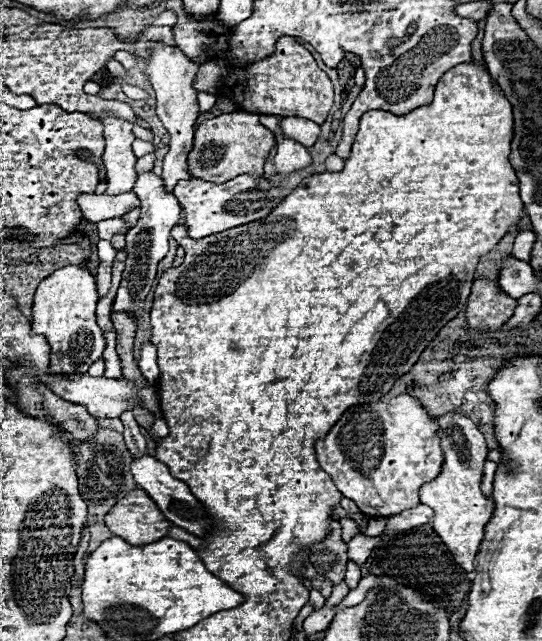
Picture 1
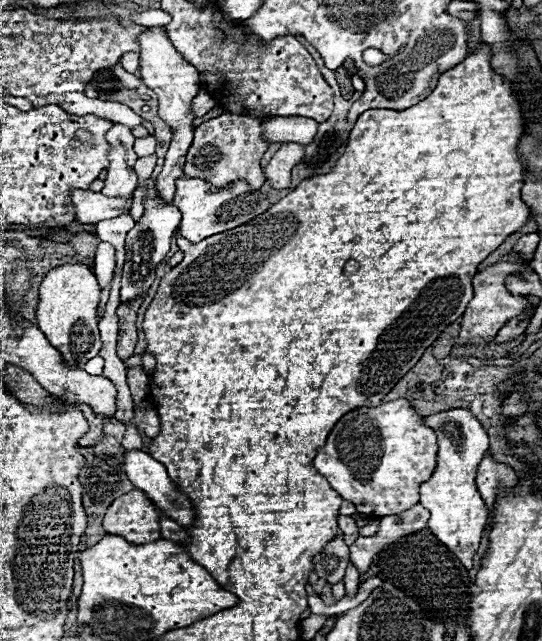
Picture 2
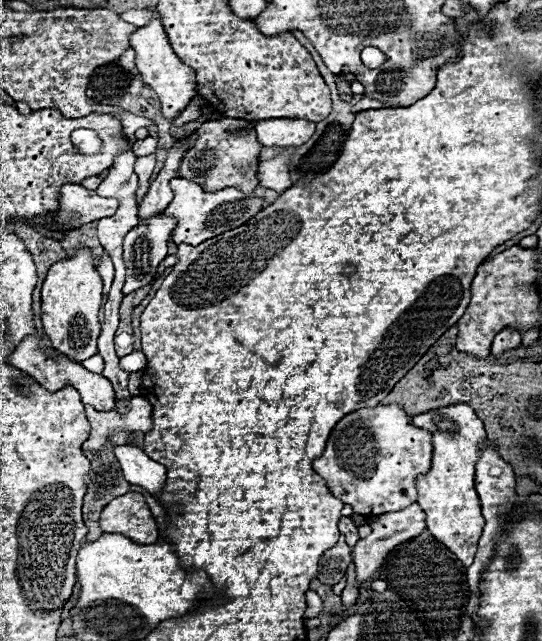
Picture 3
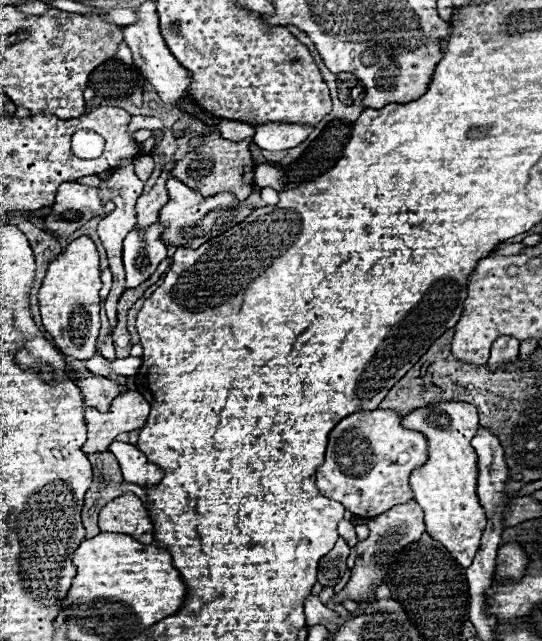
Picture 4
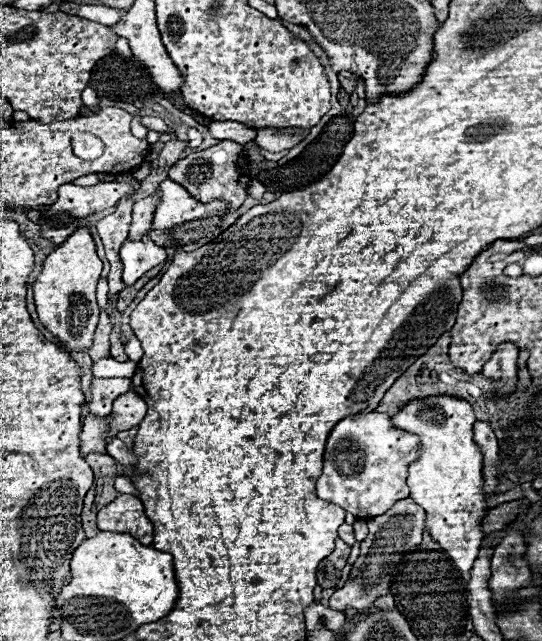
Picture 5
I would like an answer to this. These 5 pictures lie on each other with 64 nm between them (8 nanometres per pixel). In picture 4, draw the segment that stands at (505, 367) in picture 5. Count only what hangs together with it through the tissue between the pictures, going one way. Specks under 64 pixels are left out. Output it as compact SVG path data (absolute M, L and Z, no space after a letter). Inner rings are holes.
M502 336L492 344L492 354L488 360L488 366L500 366L500 364L510 364L518 358L518 346L520 342L516 338Z

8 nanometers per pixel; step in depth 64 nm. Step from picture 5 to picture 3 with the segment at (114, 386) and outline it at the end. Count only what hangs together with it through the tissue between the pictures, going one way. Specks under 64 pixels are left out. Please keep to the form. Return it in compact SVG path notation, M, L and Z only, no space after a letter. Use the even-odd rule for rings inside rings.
M36 332L36 334L24 338L22 344L16 346L16 352L12 352L12 354L8 356L8 360L10 360L10 364L12 364L14 368L18 368L18 370L30 374L30 376L32 376L36 382L40 382L40 386L44 386L46 390L56 392L56 390L62 390L64 386L74 386L74 388L80 392L84 404L90 404L90 406L94 406L94 408L100 410L100 412L114 408L114 388L112 388L110 380L106 380L102 374L92 374L92 372L88 372L86 368L82 368L80 364L68 360L64 354L60 354L58 350L54 350L54 348L48 346L48 344L46 344L48 354L46 354L42 348L44 348L42 336Z

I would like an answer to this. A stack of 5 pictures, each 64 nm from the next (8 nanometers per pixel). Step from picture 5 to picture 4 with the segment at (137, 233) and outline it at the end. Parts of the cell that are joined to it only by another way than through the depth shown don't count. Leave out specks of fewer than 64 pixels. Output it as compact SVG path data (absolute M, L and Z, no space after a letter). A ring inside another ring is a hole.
M170 160L164 166L164 170L162 170L160 178L156 180L156 184L152 186L152 190L138 198L138 202L136 202L136 212L138 212L138 224L136 226L138 228L146 228L152 222L156 222L162 206L166 206L166 202L168 202L166 180L172 176L172 166L176 166L176 160Z

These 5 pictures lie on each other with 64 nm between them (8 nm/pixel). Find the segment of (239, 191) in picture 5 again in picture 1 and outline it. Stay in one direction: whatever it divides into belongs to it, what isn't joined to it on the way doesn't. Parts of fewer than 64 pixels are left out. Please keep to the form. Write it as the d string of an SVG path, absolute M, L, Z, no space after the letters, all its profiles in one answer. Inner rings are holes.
M232 112L212 120L204 120L196 126L194 150L188 156L188 168L194 178L222 184L240 174L252 174L262 178L262 166L274 146L274 134L258 122L258 114Z

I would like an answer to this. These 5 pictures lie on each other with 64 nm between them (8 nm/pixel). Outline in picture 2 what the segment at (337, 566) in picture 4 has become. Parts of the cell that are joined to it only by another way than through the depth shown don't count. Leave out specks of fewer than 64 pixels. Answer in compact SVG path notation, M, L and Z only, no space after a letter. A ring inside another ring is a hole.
M336 536L320 554L314 558L314 570L320 578L324 578L330 584L336 584L344 578L344 570L348 566L348 546L344 544L342 536Z

